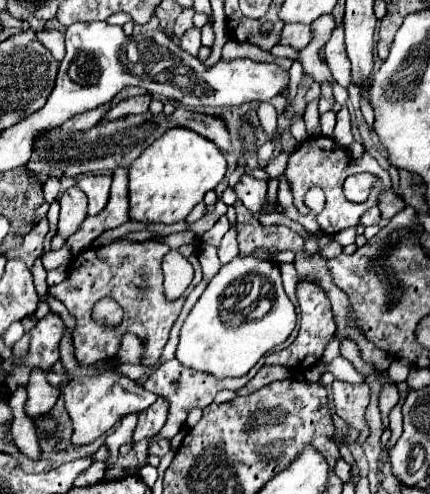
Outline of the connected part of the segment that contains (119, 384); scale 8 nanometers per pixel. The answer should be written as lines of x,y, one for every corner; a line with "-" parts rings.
104,371
96,377
80,377
80,379
72,379
66,387
64,387
64,403
66,403
66,411
72,419
74,425
74,435
72,435
72,445
74,447
82,447
88,445
92,441
96,441
98,437
102,437
106,431
110,431
124,415
128,413
140,413
146,407
150,407
158,397
150,391
146,391
144,387
138,387
134,381
112,373
112,371

